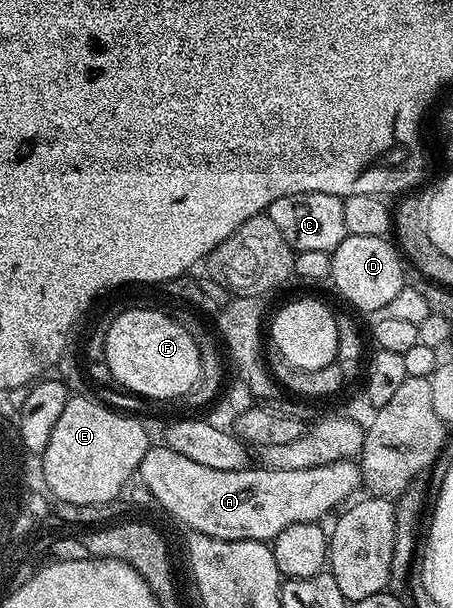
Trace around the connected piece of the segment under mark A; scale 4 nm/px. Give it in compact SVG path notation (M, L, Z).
M159 444L152 445L145 452L137 471L137 478L141 486L148 490L154 504L156 502L161 509L168 510L181 525L187 526L188 531L203 533L205 536L220 538L223 541L245 540L265 543L270 543L286 526L323 520L330 510L338 511L352 497L350 494L361 486L361 470L354 461L334 462L297 471L258 469L221 472L221 468L205 468L205 464L196 464L194 460L189 460L189 456L181 456L165 444Z

